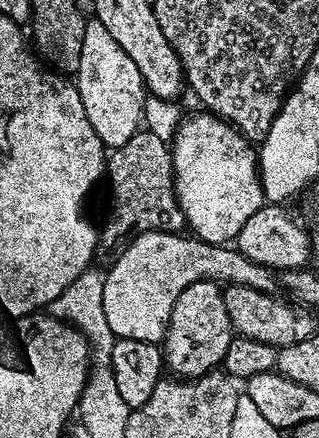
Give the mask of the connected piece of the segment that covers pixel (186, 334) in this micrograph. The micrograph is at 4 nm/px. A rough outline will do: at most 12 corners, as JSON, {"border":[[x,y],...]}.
{"border":[[182,288],[162,343],[181,380],[223,363],[233,337],[224,290]]}

